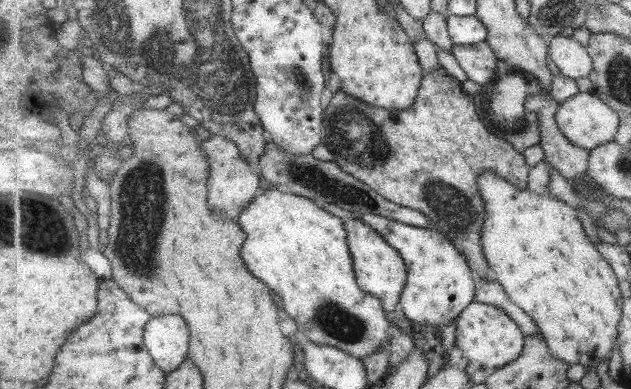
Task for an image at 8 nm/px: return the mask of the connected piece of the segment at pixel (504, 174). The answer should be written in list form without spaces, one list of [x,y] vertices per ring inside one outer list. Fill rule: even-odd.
[[[442,66],[440,68],[435,68],[430,74],[425,75],[423,78],[423,85],[419,90],[419,96],[416,98],[412,110],[386,110],[384,108],[374,108],[374,106],[370,106],[367,102],[362,102],[361,100],[350,96],[340,88],[336,93],[328,97],[325,109],[325,125],[328,126],[328,134],[326,135],[326,138],[328,138],[328,142],[325,142],[325,145],[328,146],[328,149],[332,151],[334,155],[336,155],[334,163],[338,164],[340,169],[348,172],[348,174],[362,182],[368,182],[368,186],[371,186],[388,201],[424,213],[424,215],[429,218],[431,224],[433,224],[432,228],[445,234],[461,250],[467,258],[476,278],[482,278],[486,281],[488,278],[491,278],[492,280],[494,276],[490,268],[491,264],[486,260],[486,254],[484,250],[482,250],[482,230],[484,230],[484,220],[486,220],[488,214],[486,214],[486,208],[483,206],[483,192],[478,184],[478,177],[482,175],[482,171],[484,170],[492,171],[492,173],[500,175],[500,177],[506,179],[506,181],[512,183],[512,185],[527,190],[527,188],[529,188],[531,168],[528,166],[524,154],[516,151],[514,146],[512,146],[508,140],[502,139],[500,136],[492,133],[487,127],[483,122],[483,119],[479,117],[479,107],[476,106],[475,99],[474,95],[464,92],[462,81],[450,76],[449,72]]]

